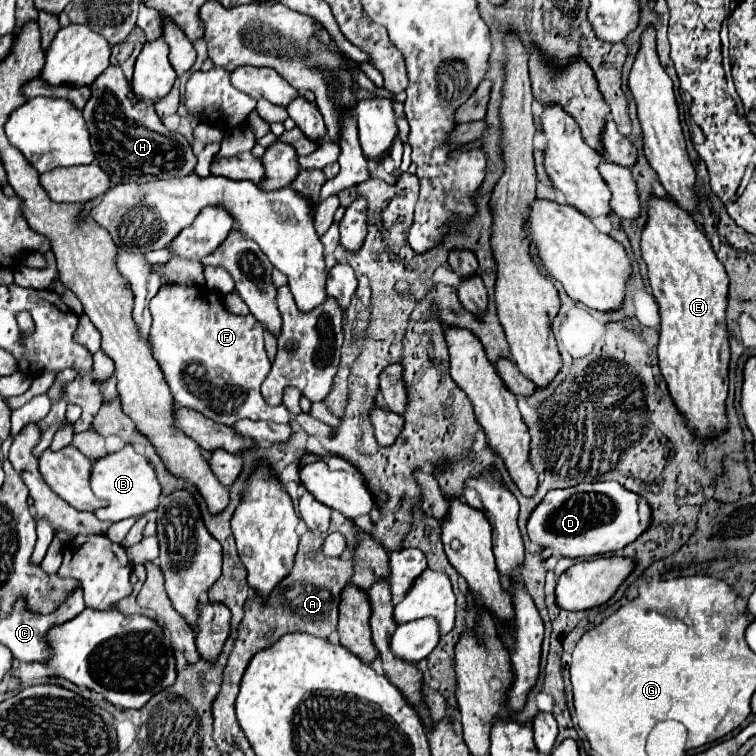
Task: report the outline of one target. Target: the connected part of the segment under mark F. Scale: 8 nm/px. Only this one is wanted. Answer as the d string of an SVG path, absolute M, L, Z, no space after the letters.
M167 284L149 302L153 328L149 334L153 356L159 362L165 380L171 388L171 394L177 406L187 406L219 424L235 424L241 418L257 420L257 412L265 410L265 400L261 396L261 382L271 370L272 363L263 346L263 324L255 316L237 316L231 314L221 298L205 286L179 286Z

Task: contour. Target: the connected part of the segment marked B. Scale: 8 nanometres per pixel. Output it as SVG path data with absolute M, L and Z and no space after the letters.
M125 444L121 450L95 460L89 482L91 482L91 490L95 492L95 496L109 502L105 508L97 508L93 512L99 520L119 522L131 516L137 518L149 510L155 510L159 494L161 494L161 486L157 482L151 462L143 454L139 454L133 444Z

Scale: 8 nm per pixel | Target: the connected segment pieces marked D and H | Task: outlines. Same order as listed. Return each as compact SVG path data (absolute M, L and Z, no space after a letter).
M583 482L577 486L565 488L565 490L549 490L545 494L545 498L539 502L539 506L531 512L531 516L527 520L527 534L529 534L531 542L543 546L555 558L559 558L559 556L591 558L591 556L609 554L619 548L625 548L637 536L641 536L645 526L649 526L649 520L651 520L649 504L641 496L623 488L621 484L617 484L617 482Z
M109 66L91 84L91 98L83 108L83 118L91 134L95 158L113 184L145 184L161 178L187 176L197 164L189 142L179 132L169 132L163 126L153 104L145 106L137 96L133 96L121 66Z

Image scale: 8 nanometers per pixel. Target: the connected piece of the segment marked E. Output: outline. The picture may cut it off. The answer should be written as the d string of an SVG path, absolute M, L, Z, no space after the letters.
M649 196L647 222L641 232L641 256L647 264L649 282L659 304L661 330L659 330L659 368L669 386L671 398L681 414L685 414L687 424L699 436L715 436L715 432L725 430L725 398L729 388L727 368L729 368L729 332L725 326L727 308L727 272L711 248L705 232L699 230L693 214L683 210L669 196L659 198Z

